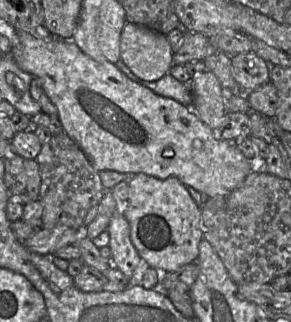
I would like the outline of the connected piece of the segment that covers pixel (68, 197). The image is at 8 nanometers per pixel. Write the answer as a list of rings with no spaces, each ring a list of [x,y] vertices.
[[[63,132],[58,136],[52,136],[42,144],[36,162],[41,174],[42,227],[79,228],[84,225],[88,211],[100,204],[106,192],[99,172],[94,169],[87,155],[75,141]]]

